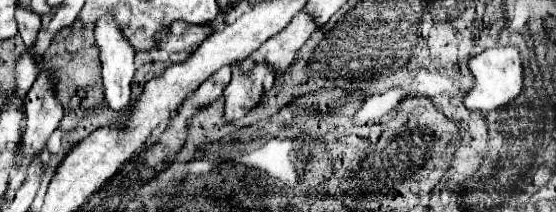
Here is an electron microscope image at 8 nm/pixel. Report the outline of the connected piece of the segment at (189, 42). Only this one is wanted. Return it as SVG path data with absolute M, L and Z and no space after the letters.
M176 22L168 26L168 32L160 32L156 36L156 50L164 52L180 52L180 50L190 50L194 52L204 38L212 34L212 28L202 28L202 26L192 26L184 22Z

